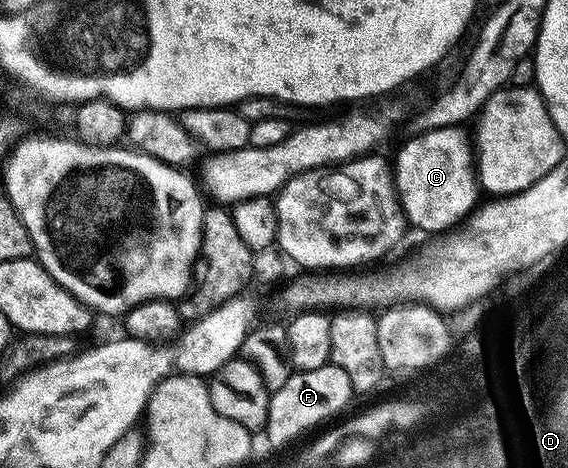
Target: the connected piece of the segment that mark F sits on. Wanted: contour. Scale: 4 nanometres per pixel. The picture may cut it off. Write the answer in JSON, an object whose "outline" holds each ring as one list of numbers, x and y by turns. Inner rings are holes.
{"outline":[[326,365,310,371,294,371,283,389,270,394,269,416,265,421,263,435,269,438,271,446,281,447,328,419,336,420,336,415,348,405,349,398,354,398,354,395,351,381,347,373,343,373,343,369]]}

